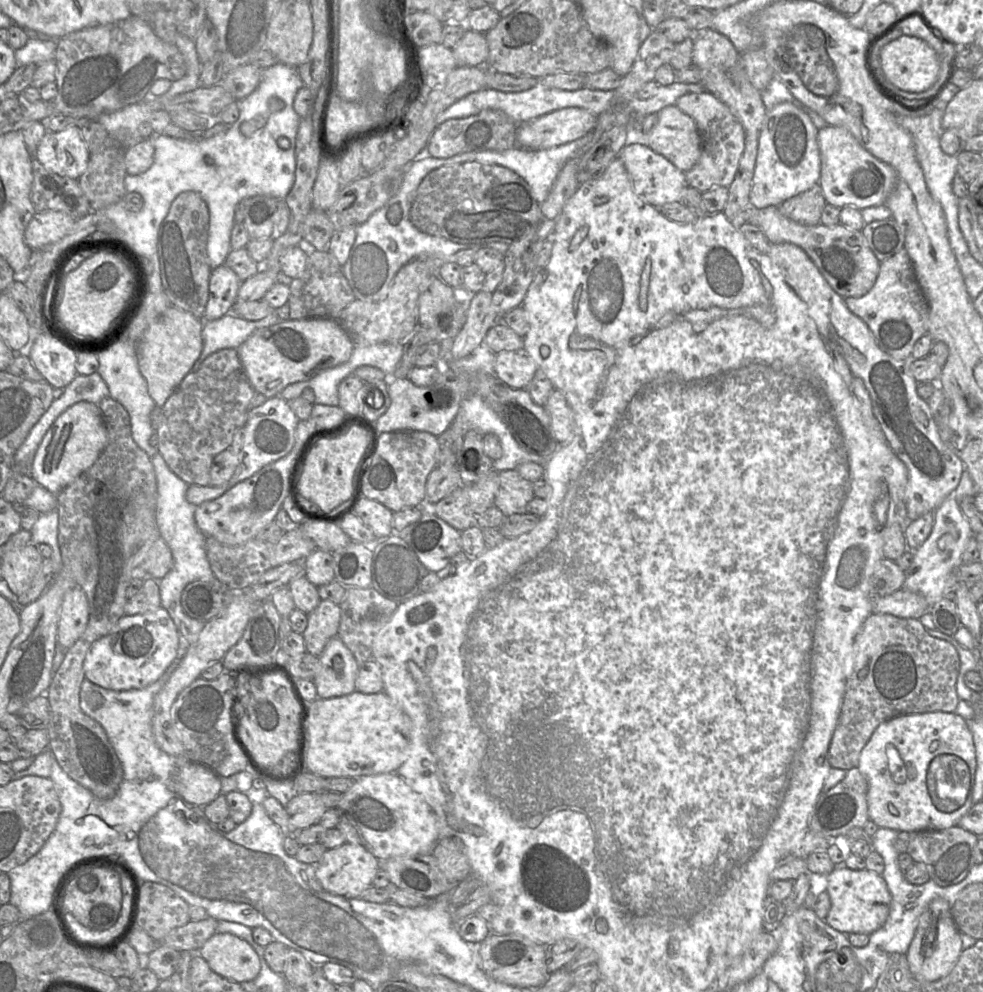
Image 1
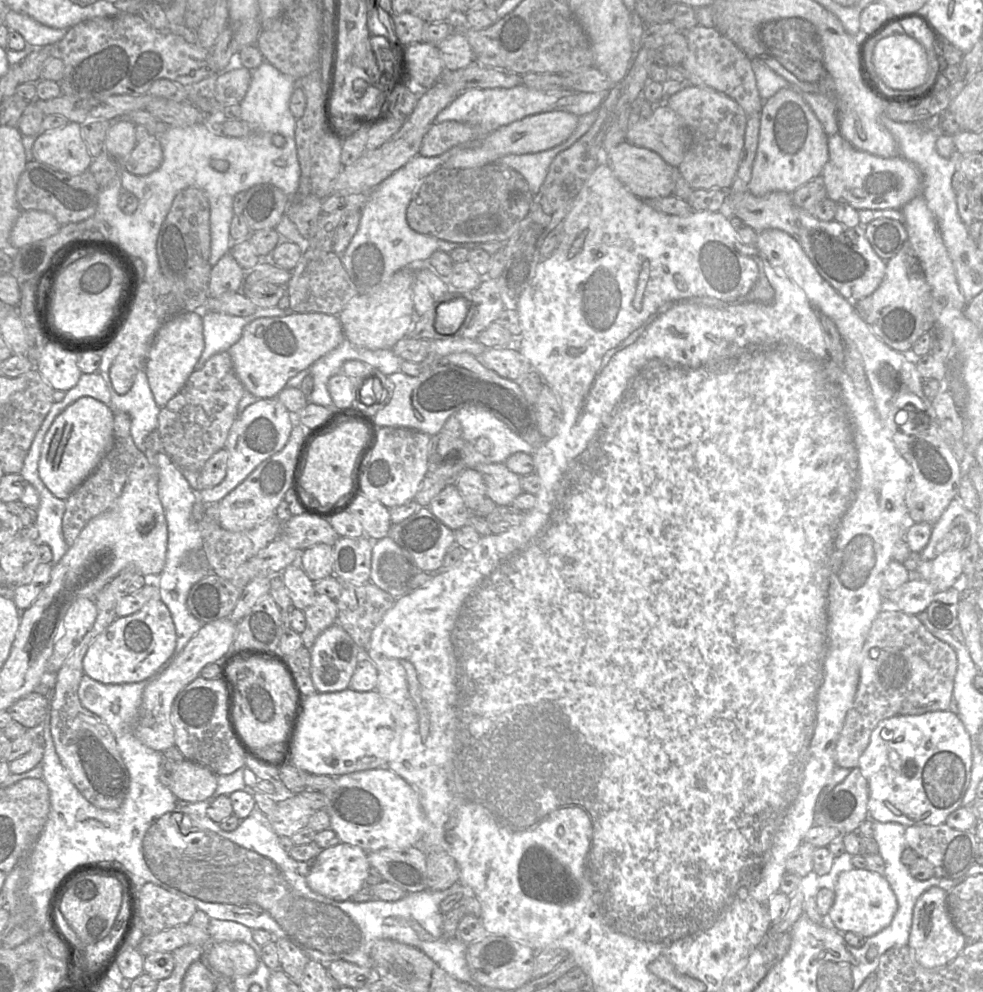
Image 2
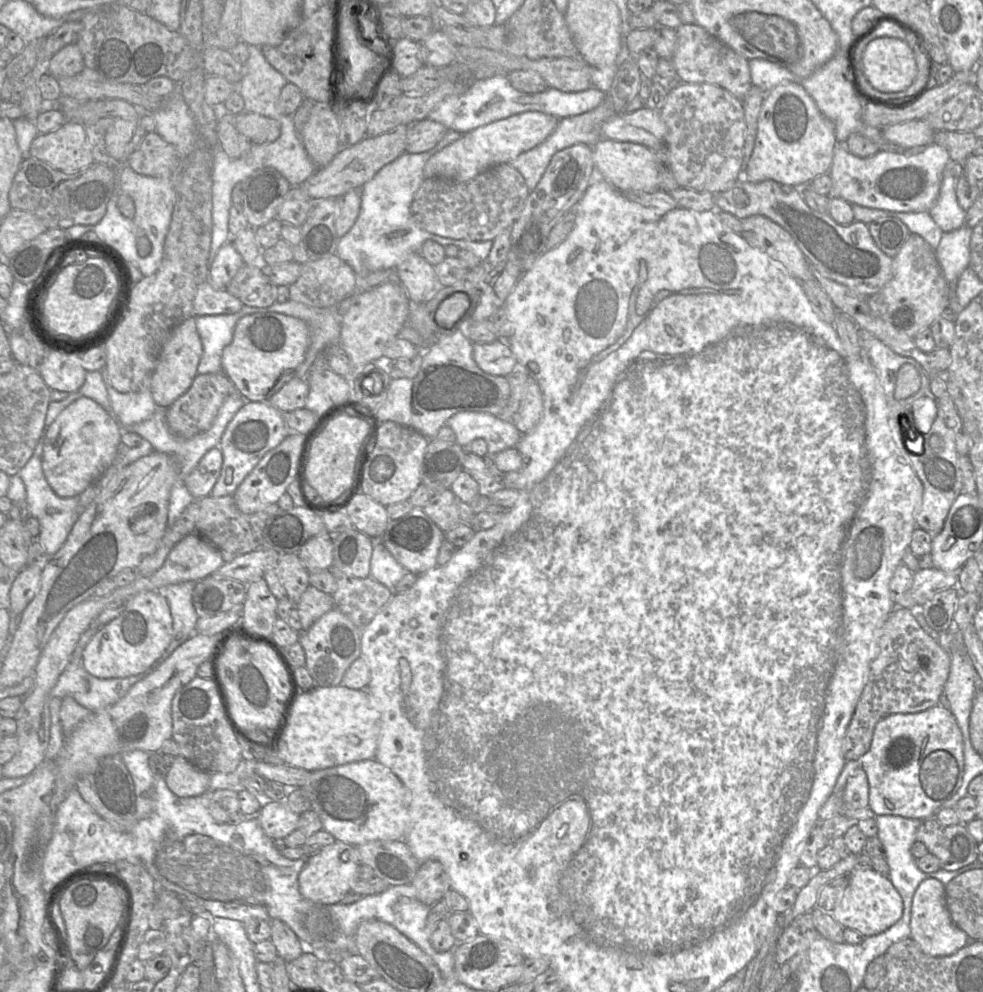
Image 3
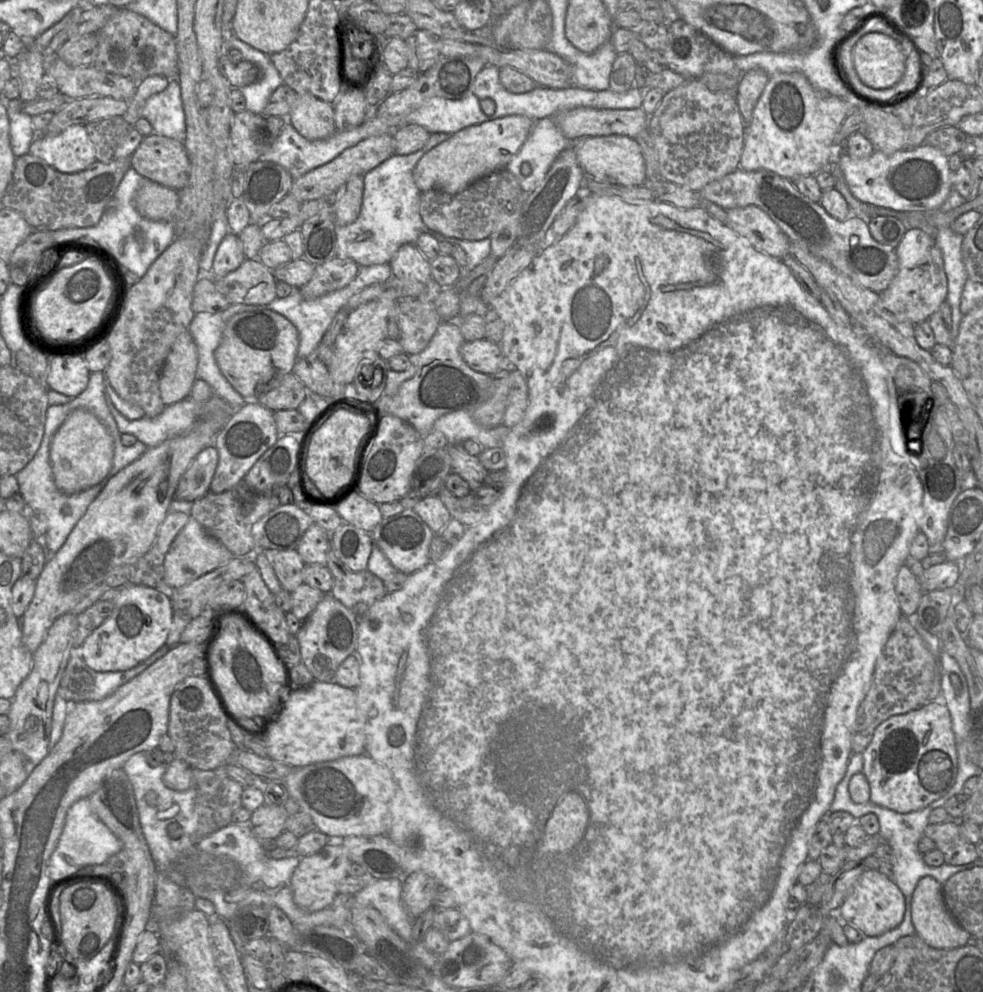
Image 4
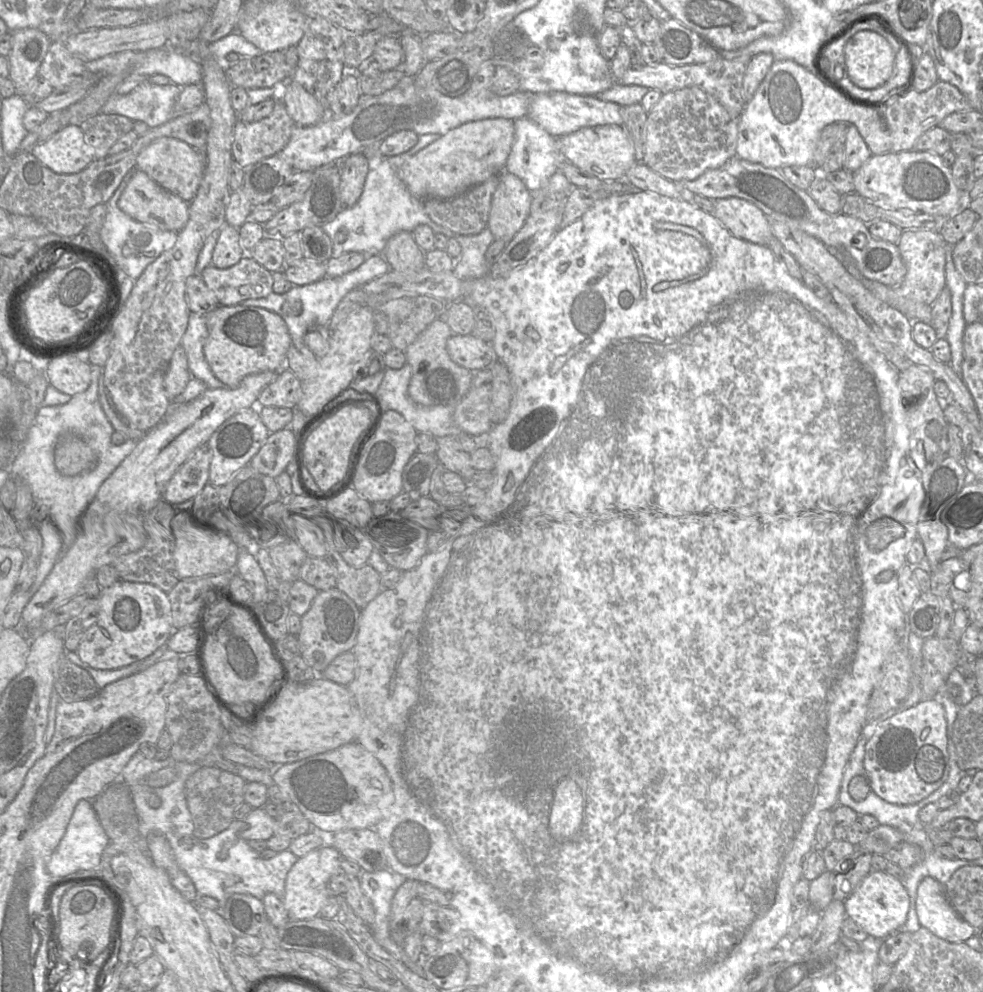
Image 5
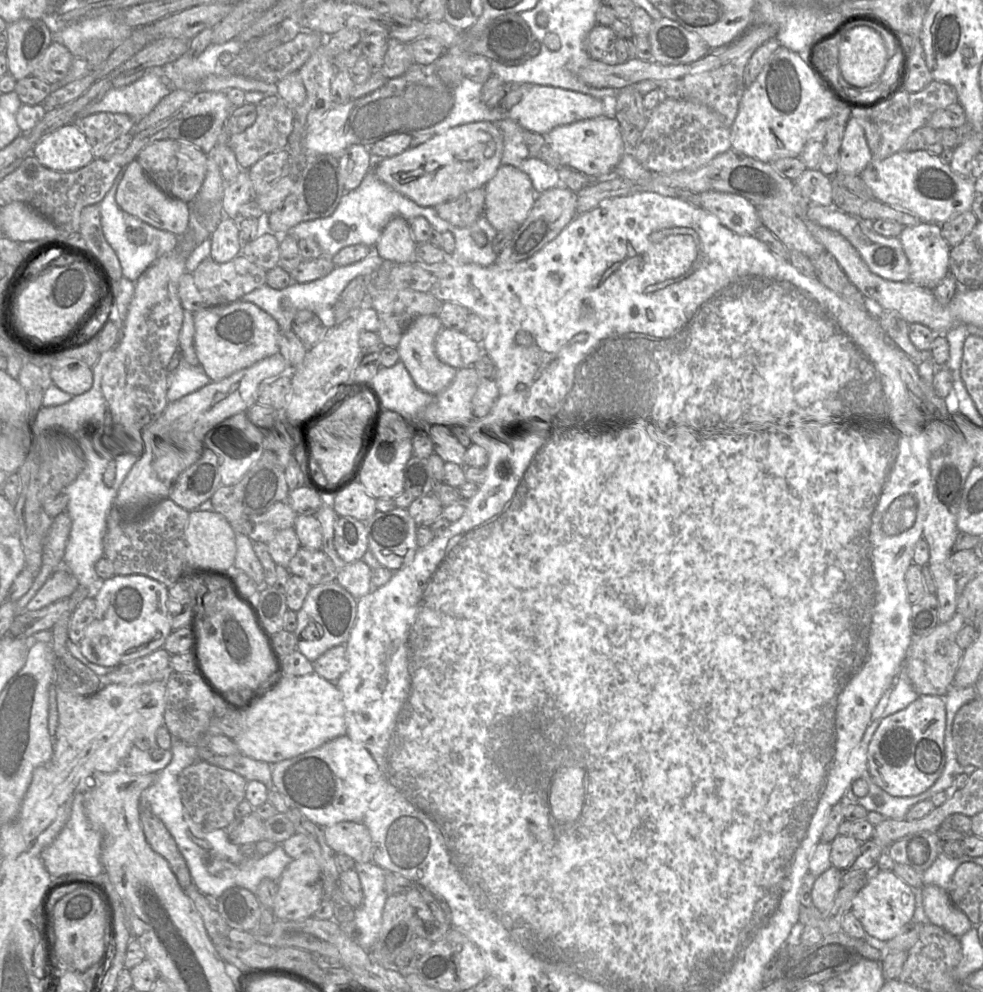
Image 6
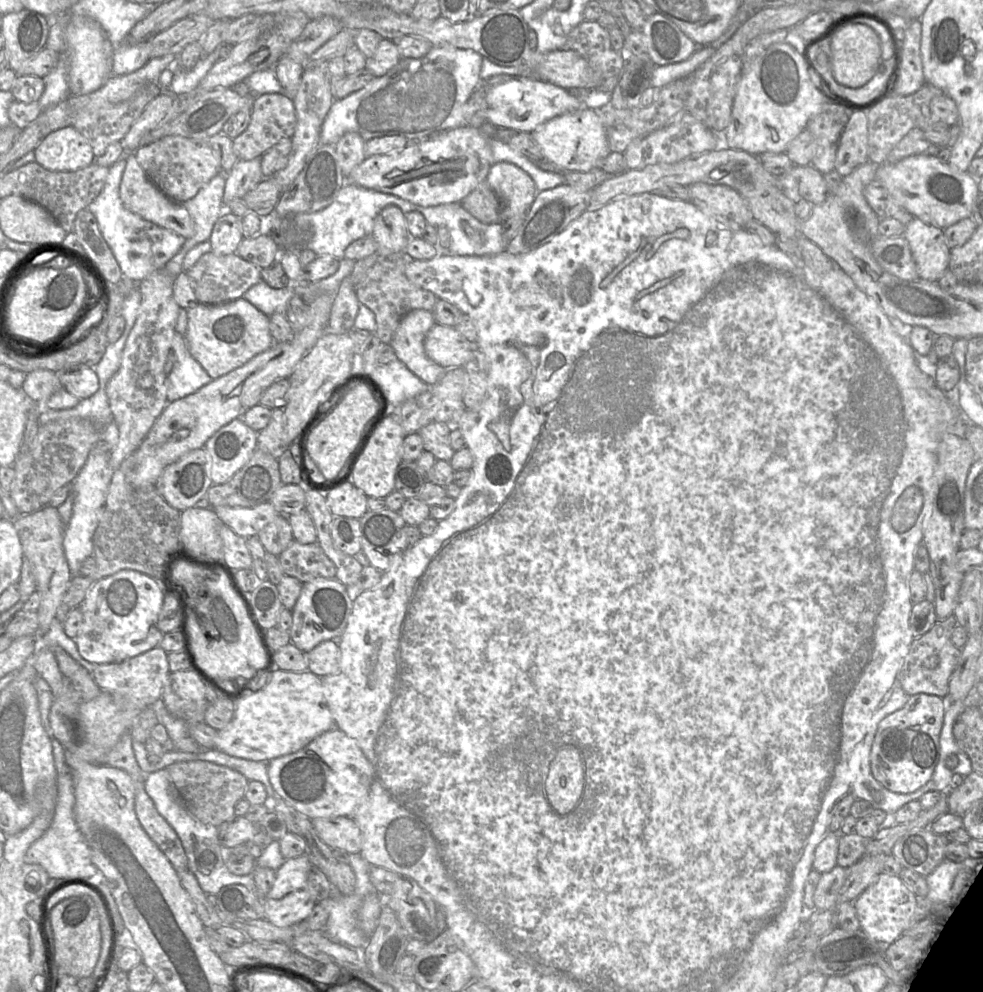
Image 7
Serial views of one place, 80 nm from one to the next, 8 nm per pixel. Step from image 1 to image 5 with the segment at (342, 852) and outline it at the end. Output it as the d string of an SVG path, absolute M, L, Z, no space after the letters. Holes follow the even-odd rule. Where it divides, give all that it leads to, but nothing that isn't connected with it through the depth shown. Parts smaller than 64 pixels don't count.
M323 845L297 859L286 876L285 891L282 897L290 919L303 920L318 916L329 898L329 880L337 871L341 870L341 860L342 855L331 845Z

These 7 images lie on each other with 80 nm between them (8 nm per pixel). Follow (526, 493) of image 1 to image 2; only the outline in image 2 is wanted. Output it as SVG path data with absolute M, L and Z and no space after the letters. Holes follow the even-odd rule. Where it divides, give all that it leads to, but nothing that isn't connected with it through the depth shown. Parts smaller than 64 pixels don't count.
M481 463L476 468L486 484L486 495L496 505L511 505L524 492L520 476L513 473L504 463Z

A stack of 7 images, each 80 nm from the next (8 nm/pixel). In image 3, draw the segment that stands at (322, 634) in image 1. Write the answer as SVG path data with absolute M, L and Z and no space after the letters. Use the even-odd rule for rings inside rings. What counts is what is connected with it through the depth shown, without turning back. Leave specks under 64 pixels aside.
M309 585L295 605L300 616L302 630L308 630L322 615L334 607L332 595Z

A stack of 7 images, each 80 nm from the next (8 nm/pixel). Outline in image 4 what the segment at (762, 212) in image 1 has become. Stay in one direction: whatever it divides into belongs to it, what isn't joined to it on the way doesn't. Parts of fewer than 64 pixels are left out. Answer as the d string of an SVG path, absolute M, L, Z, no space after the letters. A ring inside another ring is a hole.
M741 168L727 174L723 178L713 181L698 191L704 201L710 201L725 210L741 208L749 205L759 207L779 226L790 241L798 243L813 256L826 261L837 271L845 274L858 285L881 293L888 288L898 272L898 257L895 249L877 242L870 234L868 220L866 218L850 215L847 219L839 221L829 215L820 205L811 201L796 188L794 183L776 173L764 169L756 171L744 171ZM856 235L859 238L857 245L852 246L850 237Z

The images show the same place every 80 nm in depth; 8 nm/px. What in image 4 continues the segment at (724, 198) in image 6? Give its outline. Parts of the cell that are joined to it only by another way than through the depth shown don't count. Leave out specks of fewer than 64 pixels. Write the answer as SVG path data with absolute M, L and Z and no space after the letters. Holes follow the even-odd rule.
M759 207L732 208L727 210L727 216L727 225L756 250L776 259L789 254L789 238Z

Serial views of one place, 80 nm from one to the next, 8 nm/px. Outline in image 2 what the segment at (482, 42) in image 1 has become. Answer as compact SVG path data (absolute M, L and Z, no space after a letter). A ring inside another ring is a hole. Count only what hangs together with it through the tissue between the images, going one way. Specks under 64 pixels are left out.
M459 31L436 46L447 70L462 69L475 62L475 56L467 38Z

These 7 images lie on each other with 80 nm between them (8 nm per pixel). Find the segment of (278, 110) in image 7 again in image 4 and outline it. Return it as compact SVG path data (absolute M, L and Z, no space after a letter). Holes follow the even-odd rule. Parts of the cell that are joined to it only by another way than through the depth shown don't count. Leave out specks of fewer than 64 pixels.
M250 111L235 113L230 127L230 152L234 167L245 169L271 147L287 117L265 116Z

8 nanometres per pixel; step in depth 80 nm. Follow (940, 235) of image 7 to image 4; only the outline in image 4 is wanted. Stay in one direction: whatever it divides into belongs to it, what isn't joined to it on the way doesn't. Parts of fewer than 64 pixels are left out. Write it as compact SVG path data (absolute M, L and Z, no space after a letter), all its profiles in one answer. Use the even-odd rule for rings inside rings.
M908 228L895 252L898 272L888 288L880 293L881 303L897 319L906 319L913 325L928 321L947 297L943 257L935 237L921 229Z

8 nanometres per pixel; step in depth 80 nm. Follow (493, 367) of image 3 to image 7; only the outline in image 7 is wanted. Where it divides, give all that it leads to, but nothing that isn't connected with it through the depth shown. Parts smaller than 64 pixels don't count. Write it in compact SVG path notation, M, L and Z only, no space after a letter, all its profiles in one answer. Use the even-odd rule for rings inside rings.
M439 323L428 331L424 341L428 358L445 369L463 367L475 348L478 348L477 343L468 341L454 327Z

